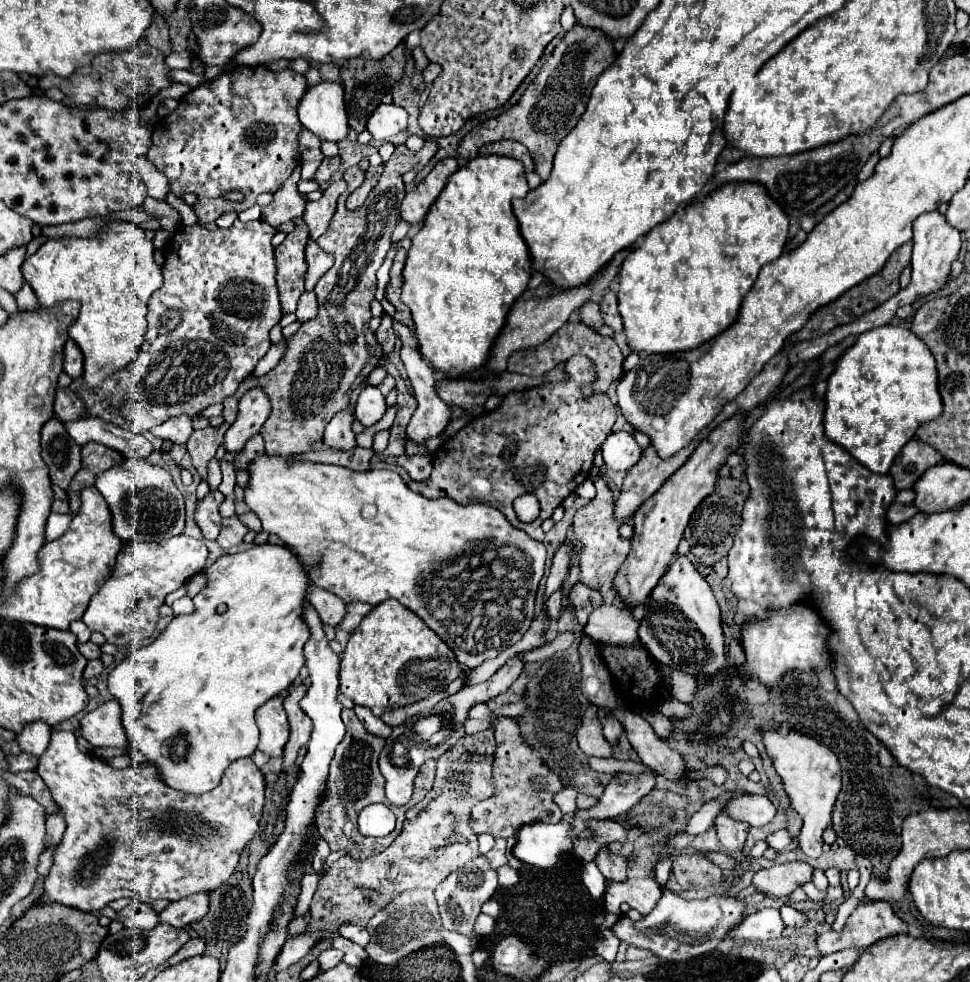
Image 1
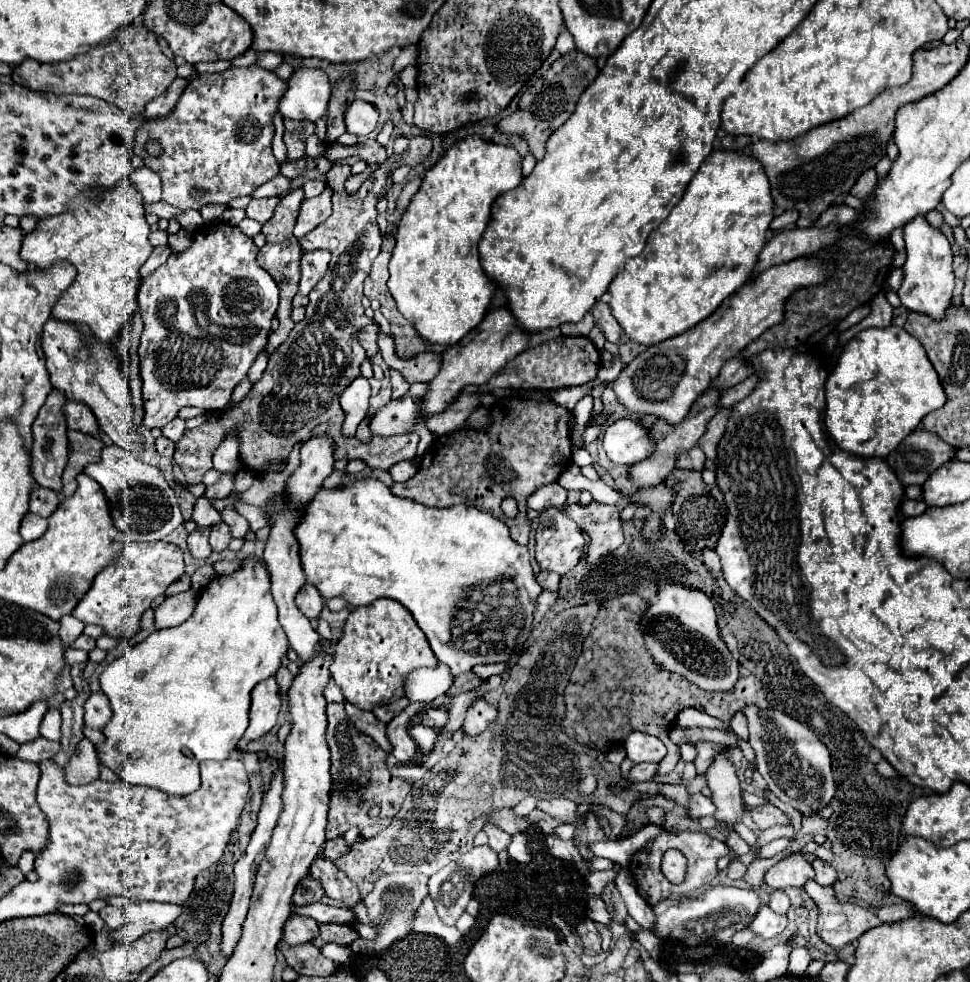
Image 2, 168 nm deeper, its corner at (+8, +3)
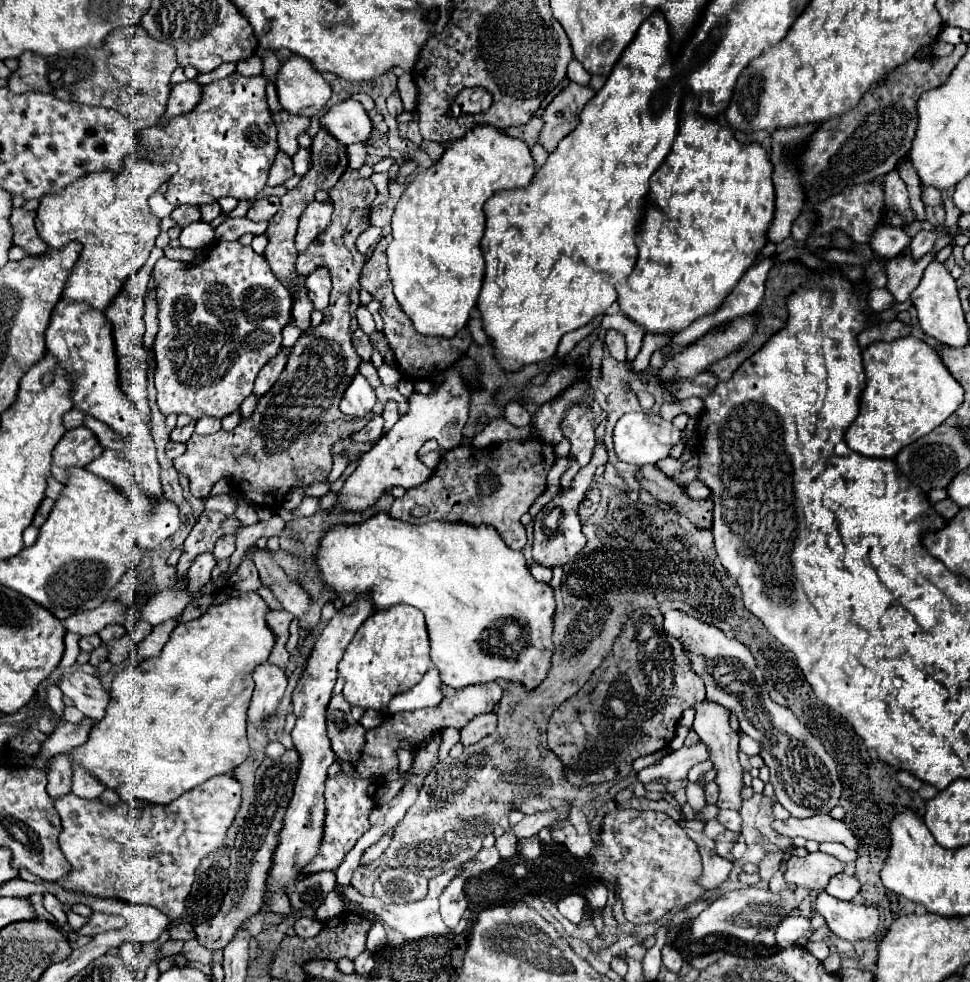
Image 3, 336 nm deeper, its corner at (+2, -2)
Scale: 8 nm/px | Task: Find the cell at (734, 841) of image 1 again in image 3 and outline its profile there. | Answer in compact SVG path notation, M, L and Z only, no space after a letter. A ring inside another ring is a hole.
M702 700L695 704L696 711L695 722L693 722L693 730L699 734L701 742L709 748L711 752L711 762L713 768L717 770L715 782L719 786L719 800L717 800L717 808L729 808L729 810L741 810L743 798L741 798L741 790L743 790L743 768L739 764L739 734L733 732L729 728L729 712L727 708L713 704L708 700Z

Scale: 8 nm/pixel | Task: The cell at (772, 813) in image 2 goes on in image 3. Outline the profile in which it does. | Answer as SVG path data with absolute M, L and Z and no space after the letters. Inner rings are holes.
M817 814L811 818L787 818L787 820L773 820L773 830L787 838L803 836L805 840L815 842L841 842L847 848L857 848L857 838L845 826L843 820L835 820L829 814Z

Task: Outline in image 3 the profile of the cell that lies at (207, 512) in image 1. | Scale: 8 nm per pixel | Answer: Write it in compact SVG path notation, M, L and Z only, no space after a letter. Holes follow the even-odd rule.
M203 552L201 556L197 556L197 560L193 560L193 564L189 566L189 572L187 572L191 592L197 592L203 584L207 584L211 580L211 572L213 572L215 564L217 564L217 560L211 552Z

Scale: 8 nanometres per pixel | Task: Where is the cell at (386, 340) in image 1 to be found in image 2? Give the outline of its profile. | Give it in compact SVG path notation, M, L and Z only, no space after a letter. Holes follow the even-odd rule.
M367 325L359 331L359 343L365 349L367 357L371 359L379 349L377 349L377 325Z

